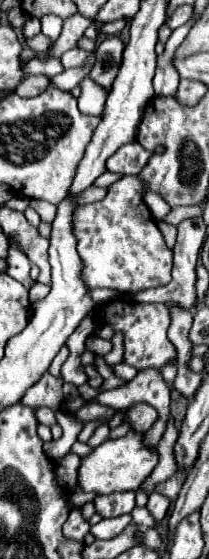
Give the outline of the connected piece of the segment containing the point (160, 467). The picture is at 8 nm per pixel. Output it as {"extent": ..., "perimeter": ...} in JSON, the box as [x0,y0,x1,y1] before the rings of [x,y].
{"extent":[149,422,179,484],"perimeter":[[[169,422],[165,434],[159,440],[159,448],[157,448],[159,450],[159,464],[155,466],[153,474],[149,476],[149,482],[151,484],[163,482],[163,480],[167,480],[167,478],[173,476],[173,472],[175,472],[175,464],[173,464],[173,444],[175,444],[177,436],[179,436],[177,428],[173,426],[173,422]]]}

